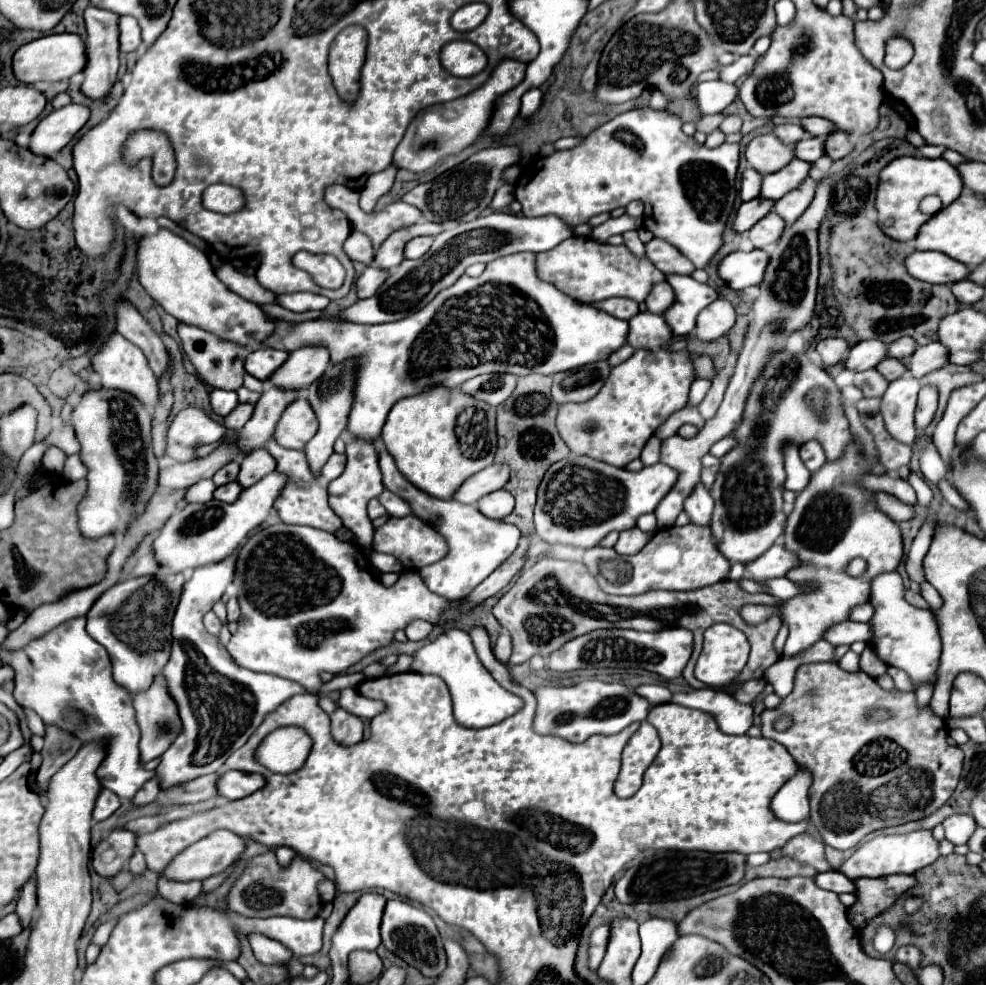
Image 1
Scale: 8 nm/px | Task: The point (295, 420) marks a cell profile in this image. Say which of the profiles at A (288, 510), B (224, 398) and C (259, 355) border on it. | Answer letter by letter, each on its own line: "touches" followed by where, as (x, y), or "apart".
A: touches (284, 446)
B: apart
C: apart

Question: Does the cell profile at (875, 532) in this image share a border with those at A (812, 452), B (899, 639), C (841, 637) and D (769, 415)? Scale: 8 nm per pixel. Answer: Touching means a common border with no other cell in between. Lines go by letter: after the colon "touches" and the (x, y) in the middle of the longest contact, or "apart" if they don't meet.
A: touches (819, 468)
B: touches (874, 578)
C: touches (833, 625)
D: touches (784, 527)

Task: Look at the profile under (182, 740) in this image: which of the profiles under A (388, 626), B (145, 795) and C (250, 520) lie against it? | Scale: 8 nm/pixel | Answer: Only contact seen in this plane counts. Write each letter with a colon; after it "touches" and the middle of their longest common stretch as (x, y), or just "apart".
A: touches (262, 672)
B: touches (158, 783)
C: touches (212, 562)

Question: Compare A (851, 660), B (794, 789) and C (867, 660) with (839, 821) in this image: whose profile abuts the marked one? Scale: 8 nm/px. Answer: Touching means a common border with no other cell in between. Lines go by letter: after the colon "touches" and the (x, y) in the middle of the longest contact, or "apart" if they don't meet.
A: touches (846, 670)
B: touches (809, 787)
C: touches (868, 674)

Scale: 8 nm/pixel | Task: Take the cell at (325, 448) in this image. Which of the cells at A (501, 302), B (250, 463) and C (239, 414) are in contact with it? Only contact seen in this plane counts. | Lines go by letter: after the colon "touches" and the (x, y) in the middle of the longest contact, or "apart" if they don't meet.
A: touches (353, 388)
B: apart
C: apart

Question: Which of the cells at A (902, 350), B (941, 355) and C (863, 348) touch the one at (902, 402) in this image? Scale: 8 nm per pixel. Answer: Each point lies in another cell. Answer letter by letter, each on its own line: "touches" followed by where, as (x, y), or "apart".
A: apart
B: touches (912, 377)
C: apart

